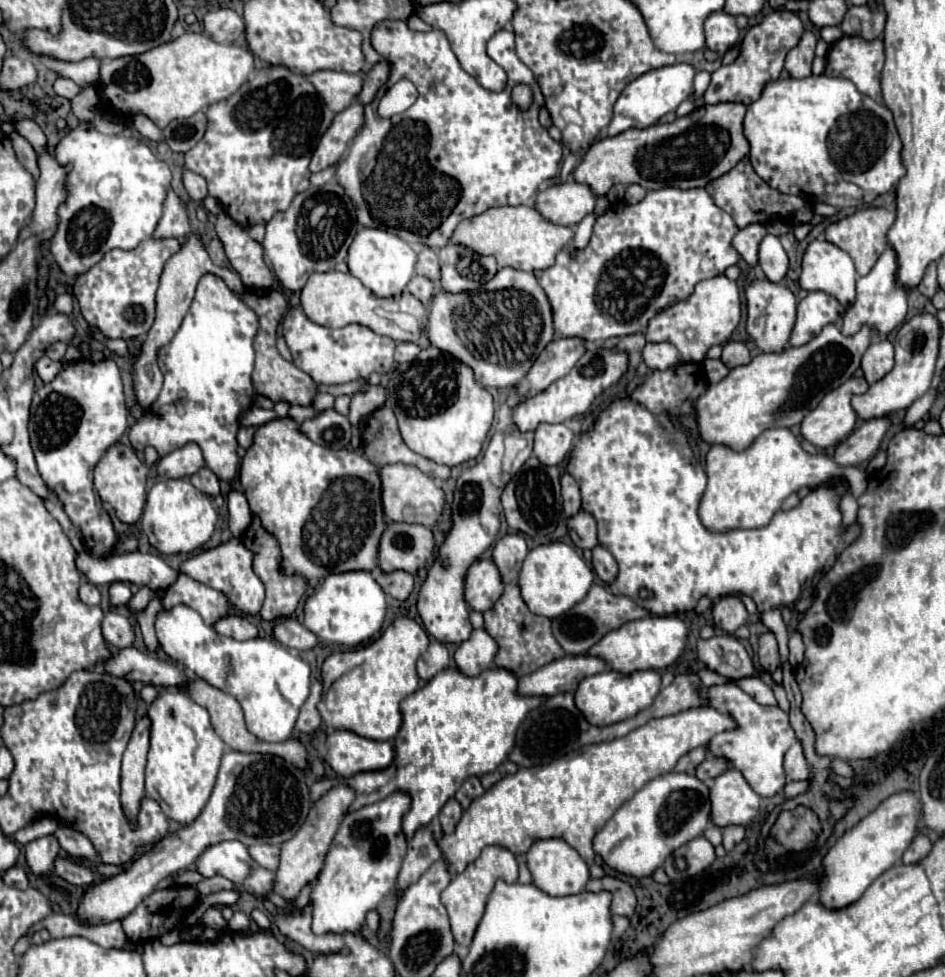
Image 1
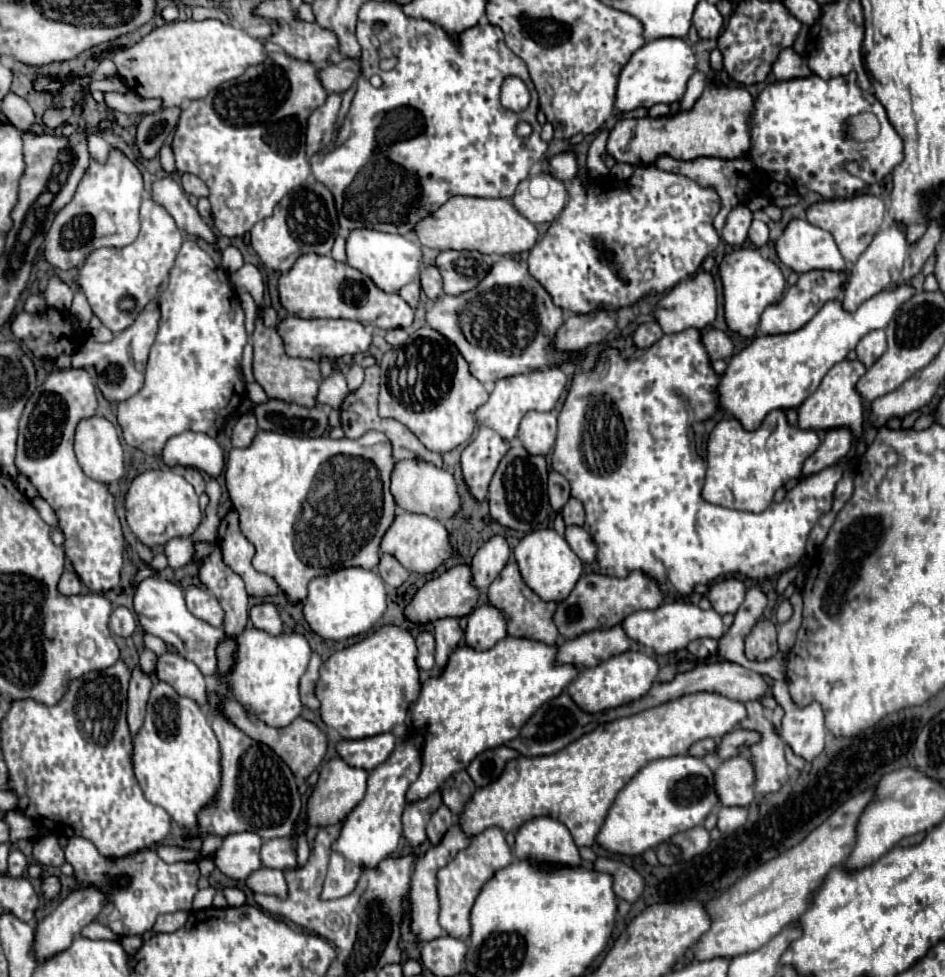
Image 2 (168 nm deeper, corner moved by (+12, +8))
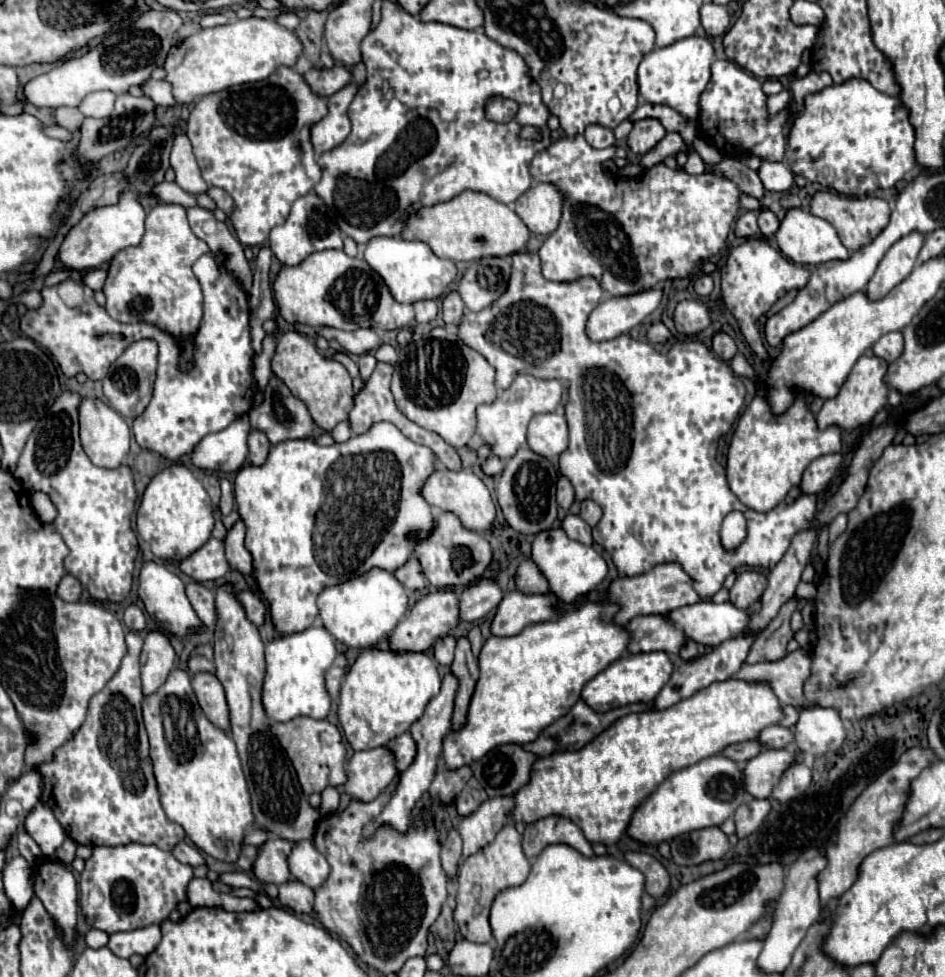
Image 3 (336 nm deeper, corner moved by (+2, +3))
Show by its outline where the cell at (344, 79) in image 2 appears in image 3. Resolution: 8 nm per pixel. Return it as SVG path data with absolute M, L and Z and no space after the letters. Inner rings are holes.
M335 65L333 69L309 69L303 73L303 79L309 83L313 93L329 97L351 81L351 73L343 65Z

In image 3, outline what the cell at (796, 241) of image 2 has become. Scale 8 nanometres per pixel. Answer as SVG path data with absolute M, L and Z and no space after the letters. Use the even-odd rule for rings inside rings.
M797 207L789 209L785 213L785 219L781 221L781 227L775 233L775 239L777 239L777 245L783 251L783 255L801 265L819 265L819 263L827 263L831 259L847 259L849 257L849 251L839 241L835 227L829 221L809 213L807 209L797 209Z

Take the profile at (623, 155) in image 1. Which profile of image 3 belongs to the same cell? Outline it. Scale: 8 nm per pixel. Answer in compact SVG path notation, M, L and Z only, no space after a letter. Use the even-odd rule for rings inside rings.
M641 119L633 123L633 129L629 133L629 149L633 153L647 153L649 149L653 149L663 137L665 137L665 127L661 125L659 119Z

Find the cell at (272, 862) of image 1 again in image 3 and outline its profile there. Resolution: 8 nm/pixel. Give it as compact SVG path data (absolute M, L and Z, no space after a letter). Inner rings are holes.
M301 841L293 847L289 855L289 869L293 879L305 883L311 889L317 889L329 877L327 859L313 847L311 841Z

